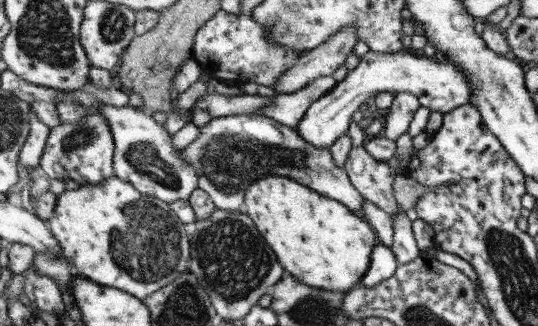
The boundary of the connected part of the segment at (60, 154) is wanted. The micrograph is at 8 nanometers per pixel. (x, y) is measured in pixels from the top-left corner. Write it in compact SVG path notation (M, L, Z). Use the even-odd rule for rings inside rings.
M86 109L86 117L76 125L61 123L50 129L47 148L41 161L41 169L53 179L72 179L78 184L101 184L115 175L115 137L109 121L98 111Z

